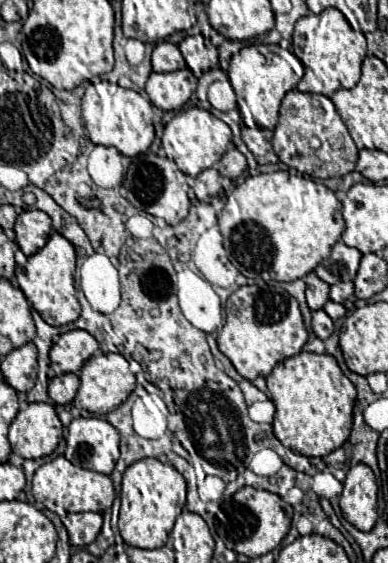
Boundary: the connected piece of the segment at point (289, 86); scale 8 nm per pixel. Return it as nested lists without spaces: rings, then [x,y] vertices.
[[[248,44],[248,46],[244,46],[238,54],[234,54],[232,60],[230,60],[228,78],[230,78],[230,84],[232,84],[232,88],[234,88],[237,106],[242,120],[243,114],[239,108],[242,104],[246,104],[252,113],[257,126],[272,130],[272,128],[278,124],[278,108],[280,108],[282,98],[286,96],[286,92],[294,90],[296,84],[298,84],[304,76],[305,70],[303,66],[302,62],[300,62],[293,53],[289,50],[282,49],[278,44]]]

